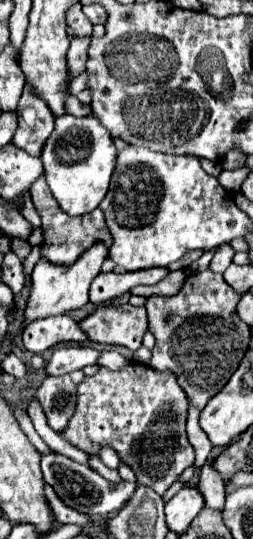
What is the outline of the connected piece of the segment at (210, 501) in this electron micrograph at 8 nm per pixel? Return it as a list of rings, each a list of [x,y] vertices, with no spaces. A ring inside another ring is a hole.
[[[208,460],[202,470],[200,470],[200,478],[198,478],[198,488],[200,492],[204,492],[204,500],[208,508],[214,510],[222,510],[224,508],[224,496],[226,496],[226,486],[222,482],[220,472],[216,472],[214,468],[214,460]]]

